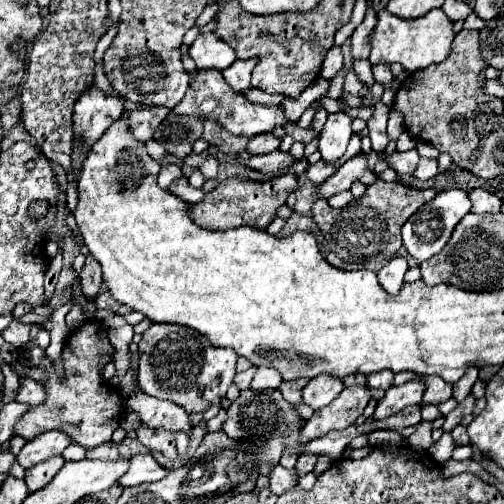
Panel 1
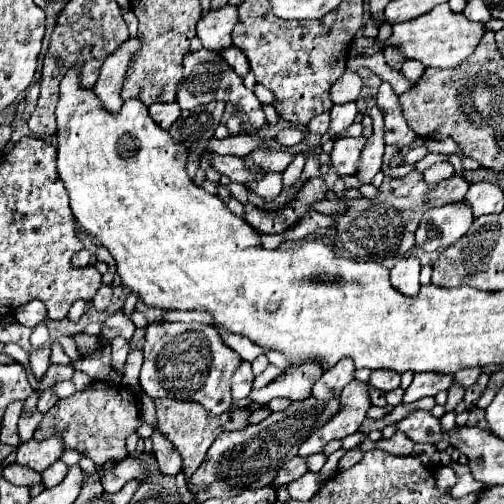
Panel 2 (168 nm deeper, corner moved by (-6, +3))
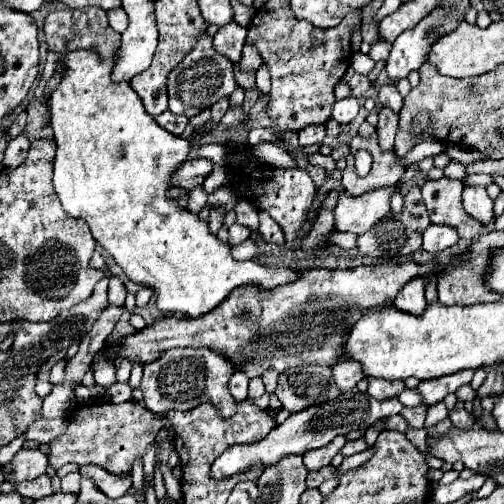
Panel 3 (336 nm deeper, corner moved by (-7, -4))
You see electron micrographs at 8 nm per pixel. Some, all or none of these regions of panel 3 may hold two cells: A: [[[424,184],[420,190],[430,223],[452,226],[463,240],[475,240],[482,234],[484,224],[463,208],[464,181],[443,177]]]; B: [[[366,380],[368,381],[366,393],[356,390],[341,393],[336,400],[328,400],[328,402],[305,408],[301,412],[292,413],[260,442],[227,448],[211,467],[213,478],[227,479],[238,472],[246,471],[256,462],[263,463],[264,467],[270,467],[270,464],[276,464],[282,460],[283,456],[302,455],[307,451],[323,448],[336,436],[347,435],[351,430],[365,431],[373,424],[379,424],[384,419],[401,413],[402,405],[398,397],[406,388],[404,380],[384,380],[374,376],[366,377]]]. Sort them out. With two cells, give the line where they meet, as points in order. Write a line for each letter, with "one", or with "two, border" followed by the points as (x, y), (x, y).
A: one
B: two, border (366, 393), (377, 399), (397, 397)

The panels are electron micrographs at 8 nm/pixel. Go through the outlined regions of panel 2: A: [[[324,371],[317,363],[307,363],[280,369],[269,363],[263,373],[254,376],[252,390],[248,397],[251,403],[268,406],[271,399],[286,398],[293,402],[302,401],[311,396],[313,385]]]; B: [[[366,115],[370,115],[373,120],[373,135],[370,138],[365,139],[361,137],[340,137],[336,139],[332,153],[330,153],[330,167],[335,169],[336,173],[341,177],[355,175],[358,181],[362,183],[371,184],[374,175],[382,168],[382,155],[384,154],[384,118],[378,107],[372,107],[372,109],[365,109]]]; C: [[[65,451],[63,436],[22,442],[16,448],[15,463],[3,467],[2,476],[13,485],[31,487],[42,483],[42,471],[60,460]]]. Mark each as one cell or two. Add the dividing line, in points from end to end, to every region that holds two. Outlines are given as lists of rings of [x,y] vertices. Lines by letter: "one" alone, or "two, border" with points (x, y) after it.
A: two, border (284, 370), (268, 384), (259, 389), (252, 390)
B: two, border (367, 139), (361, 149), (354, 174)
C: two, border (15, 463), (18, 462), (41, 473)

